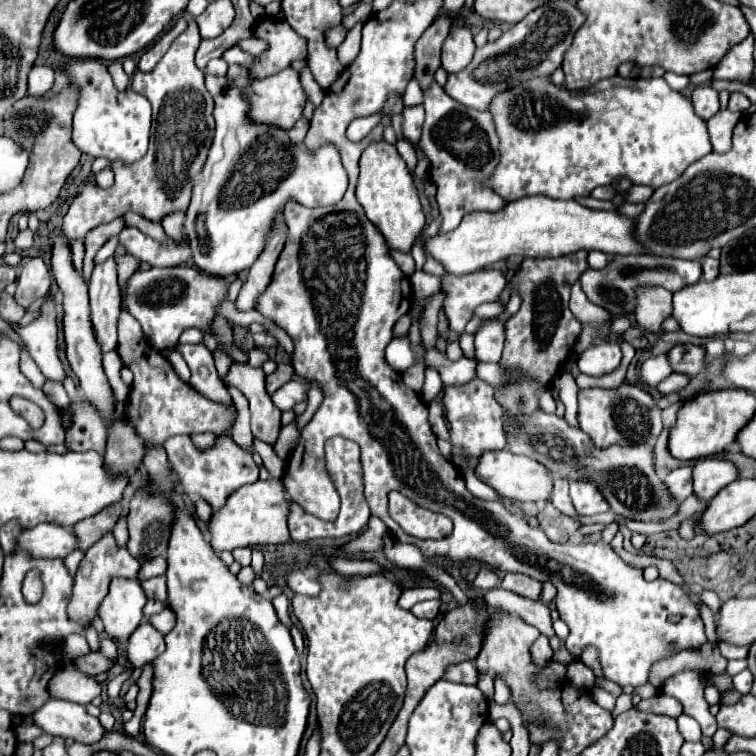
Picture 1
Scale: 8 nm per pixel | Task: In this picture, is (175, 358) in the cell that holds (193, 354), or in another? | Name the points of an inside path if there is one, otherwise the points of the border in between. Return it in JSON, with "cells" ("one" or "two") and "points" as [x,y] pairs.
{"cells":"two","points":[[174,349],[183,355],[183,359],[185,359],[189,366],[191,379],[189,379],[188,383]]}

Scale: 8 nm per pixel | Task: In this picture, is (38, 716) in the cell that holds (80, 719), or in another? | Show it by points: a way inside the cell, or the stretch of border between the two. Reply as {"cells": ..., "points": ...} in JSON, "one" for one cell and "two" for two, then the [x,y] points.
{"cells":"one","points":[[78,716]]}

